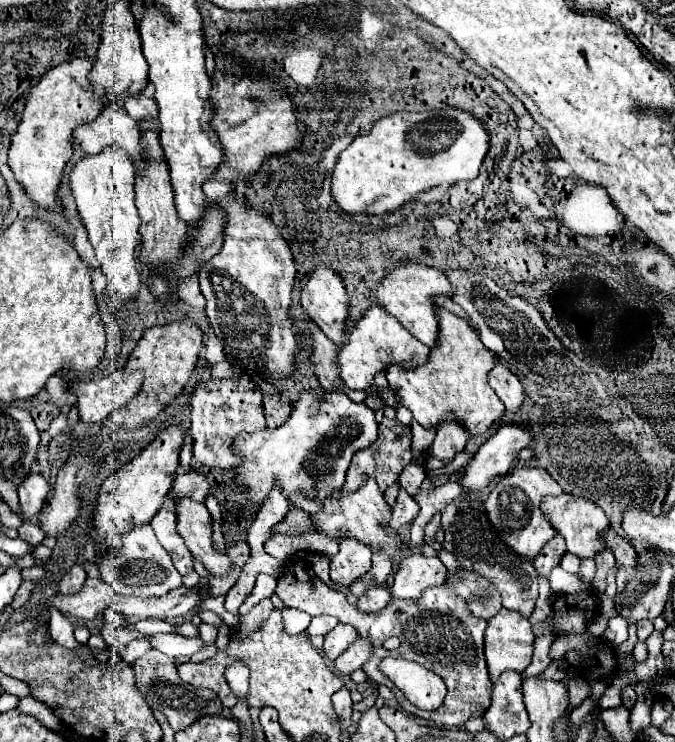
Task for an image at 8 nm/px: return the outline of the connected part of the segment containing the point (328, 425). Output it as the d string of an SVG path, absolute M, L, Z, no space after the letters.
M306 390L294 404L292 416L280 428L256 432L246 436L246 440L244 434L236 436L232 452L242 456L242 462L234 468L236 474L232 480L246 492L250 508L260 508L274 488L274 482L280 482L280 490L290 506L306 514L318 514L320 502L342 488L352 456L368 448L376 440L376 434L378 424L366 404L354 404L342 392L328 392L324 400L316 400L316 394Z

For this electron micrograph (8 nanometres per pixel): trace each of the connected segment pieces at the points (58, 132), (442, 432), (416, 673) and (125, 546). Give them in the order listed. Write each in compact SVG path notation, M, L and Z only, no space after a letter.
M74 58L50 68L32 88L22 114L22 122L12 136L8 166L12 168L16 182L26 190L28 198L34 200L38 208L48 212L62 210L58 188L62 184L64 166L74 154L74 130L92 122L104 106L102 98L96 98L88 80L92 66L94 62L88 58Z
M448 420L448 422L440 424L440 428L436 432L436 440L428 448L428 454L442 462L450 462L450 460L454 460L454 456L460 450L464 450L466 442L468 442L466 430L458 422Z
M388 656L380 660L380 672L420 710L436 710L446 698L444 680L418 662L402 662L400 658Z
M150 526L124 534L122 548L116 554L104 552L104 556L100 556L100 560L98 560L98 570L100 570L102 578L106 580L106 584L120 596L156 598L156 596L166 596L168 592L180 588L180 584L182 584L182 576L172 566L168 552L160 546L158 538Z

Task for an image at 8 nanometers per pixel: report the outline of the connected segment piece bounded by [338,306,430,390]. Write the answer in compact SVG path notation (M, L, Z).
M374 306L368 308L362 322L350 330L348 344L338 352L338 366L342 380L350 390L368 390L374 382L374 376L386 372L392 364L398 364L402 368L416 368L428 360L428 354L428 346L416 340L396 318L386 314L386 310Z

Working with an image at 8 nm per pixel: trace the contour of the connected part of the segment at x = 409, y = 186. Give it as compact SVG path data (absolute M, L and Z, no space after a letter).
M456 108L434 110L434 112L398 112L378 120L368 134L356 136L354 142L338 154L338 162L332 170L330 194L332 200L346 214L376 214L396 212L408 198L430 190L432 186L446 184L446 180L474 180L480 164L488 152L490 138L486 128L474 116Z

